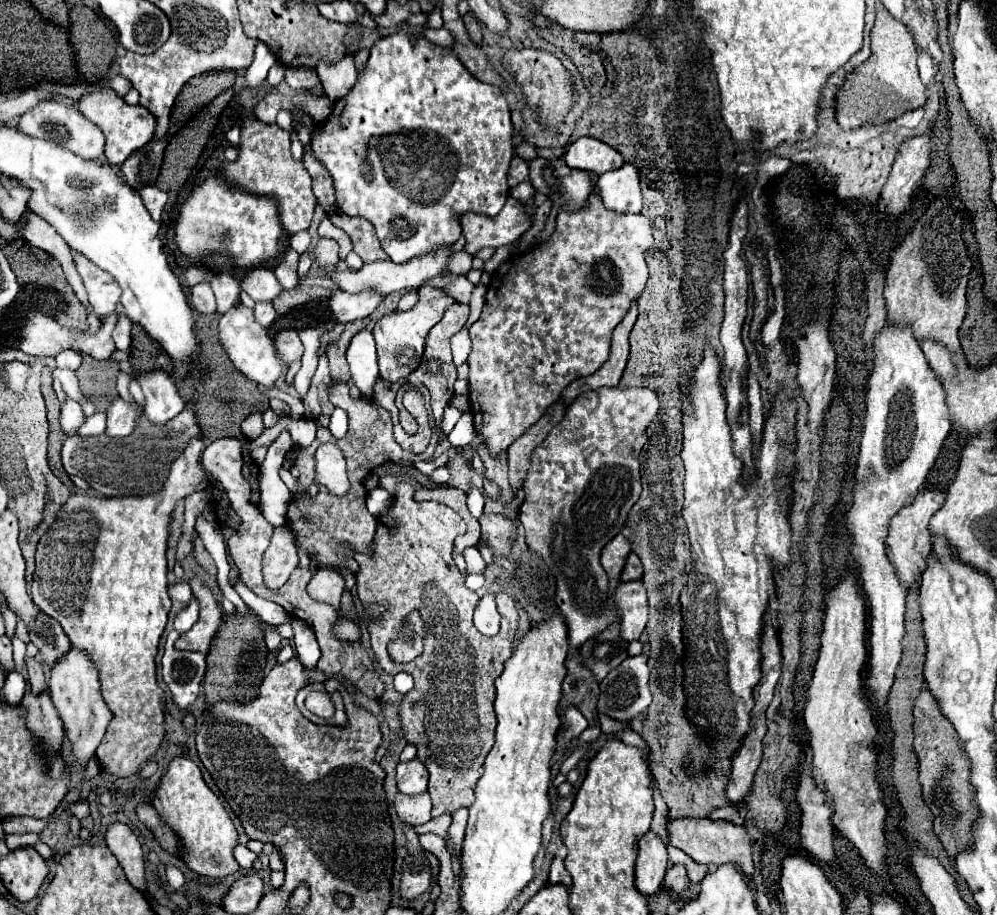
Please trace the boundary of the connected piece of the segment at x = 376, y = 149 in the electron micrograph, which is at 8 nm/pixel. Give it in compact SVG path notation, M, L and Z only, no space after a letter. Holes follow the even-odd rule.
M396 31L388 37L378 39L372 49L370 49L370 59L368 59L368 69L358 77L356 85L350 89L350 93L338 103L334 103L334 109L330 117L322 125L322 133L314 135L312 141L316 157L322 161L330 177L334 179L334 189L336 189L336 207L350 215L350 217L362 217L370 221L376 229L376 235L380 239L382 249L388 253L388 257L394 263L406 263L416 255L428 253L440 245L452 245L460 237L460 217L468 211L472 213L482 213L482 215L498 215L500 209L504 207L504 201L508 197L508 165L512 159L512 123L510 123L510 109L508 103L502 95L502 89L498 85L486 85L480 83L476 77L472 77L466 67L458 61L454 51L440 49L432 43L428 43L422 33L416 31ZM408 35L418 35L416 43L408 39Z

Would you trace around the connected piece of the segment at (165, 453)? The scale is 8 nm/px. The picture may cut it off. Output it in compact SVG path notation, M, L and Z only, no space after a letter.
M184 409L166 425L148 425L148 421L142 417L134 433L124 439L110 439L104 435L88 439L76 435L68 437L62 445L62 463L68 475L86 479L92 489L106 497L150 495L162 489L172 463L192 437L200 437L200 427L192 409Z

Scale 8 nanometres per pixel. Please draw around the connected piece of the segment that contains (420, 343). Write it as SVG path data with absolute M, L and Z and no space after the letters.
M422 285L418 289L418 303L410 311L404 311L404 313L394 311L376 323L374 339L376 339L376 347L378 347L380 377L384 381L396 383L400 379L406 379L420 365L420 359L424 355L424 339L426 339L428 331L440 321L440 317L444 315L444 309L448 309L452 303L454 303L454 299L444 295L440 289Z

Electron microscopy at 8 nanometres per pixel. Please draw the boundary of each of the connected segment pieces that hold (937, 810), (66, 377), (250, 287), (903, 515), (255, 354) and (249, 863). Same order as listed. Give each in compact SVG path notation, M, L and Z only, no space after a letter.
M922 687L916 703L914 703L914 749L920 759L920 785L924 793L924 803L934 813L934 831L940 837L950 857L956 857L966 845L970 837L970 827L978 817L974 807L974 791L968 781L970 761L962 751L958 741L958 733L950 721L940 713L938 703L930 695L926 687Z
M57 368L52 373L53 378L57 378L61 381L69 398L82 403L82 391L80 391L78 377L75 371L71 369Z
M258 267L252 269L244 281L242 281L242 289L254 299L254 301L272 301L274 297L278 297L278 293L282 293L282 285L276 279L272 269L266 267Z
M924 489L914 497L914 501L908 507L900 509L900 513L896 513L894 519L890 521L890 535L886 539L886 555L894 565L894 571L896 571L896 577L900 579L900 585L904 585L906 589L912 589L912 585L916 585L924 573L926 553L930 549L928 521L942 507L944 497L946 495L942 491Z
M238 303L234 305L230 311L226 311L220 319L220 343L224 345L230 361L234 363L234 367L246 375L248 379L256 381L258 385L264 385L264 387L272 387L276 383L276 379L280 377L284 365L276 353L276 347L274 347L274 341L272 337L268 335L268 331L256 323L254 319L254 311L248 309L246 305Z
M236 845L236 849L234 849L234 857L236 857L236 861L240 863L242 869L252 869L252 867L254 867L256 855L254 855L248 847L244 847L244 845Z

